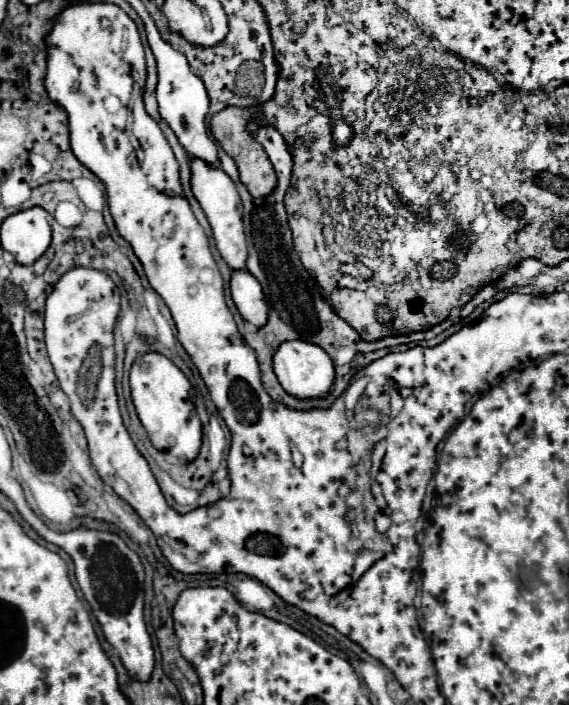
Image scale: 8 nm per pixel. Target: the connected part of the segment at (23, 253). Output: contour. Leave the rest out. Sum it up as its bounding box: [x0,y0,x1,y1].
[1,206,51,264]

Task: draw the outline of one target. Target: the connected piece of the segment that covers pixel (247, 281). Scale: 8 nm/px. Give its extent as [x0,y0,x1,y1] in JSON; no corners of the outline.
[231,270,269,328]

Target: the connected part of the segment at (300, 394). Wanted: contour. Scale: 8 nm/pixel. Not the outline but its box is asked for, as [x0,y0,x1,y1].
[273,340,335,400]

